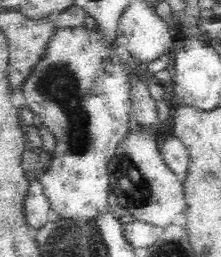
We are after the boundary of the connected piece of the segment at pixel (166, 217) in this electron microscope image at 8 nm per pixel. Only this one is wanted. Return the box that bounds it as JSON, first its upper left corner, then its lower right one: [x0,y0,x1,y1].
[108,118,186,228]

